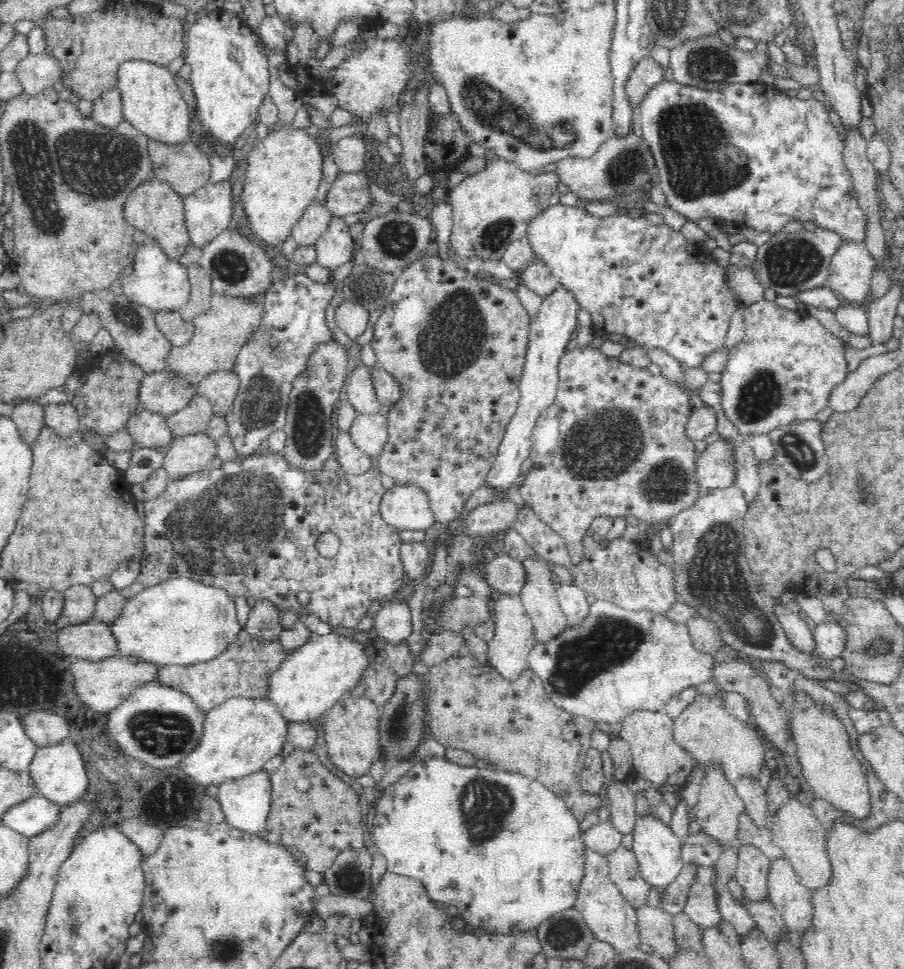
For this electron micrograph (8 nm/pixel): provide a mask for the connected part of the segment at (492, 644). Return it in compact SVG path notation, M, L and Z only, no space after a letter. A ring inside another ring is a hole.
M498 594L493 597L493 601L489 601L489 607L492 607L490 618L494 622L494 637L487 641L488 661L506 679L516 679L522 671L528 668L527 658L538 641L531 618L518 596Z

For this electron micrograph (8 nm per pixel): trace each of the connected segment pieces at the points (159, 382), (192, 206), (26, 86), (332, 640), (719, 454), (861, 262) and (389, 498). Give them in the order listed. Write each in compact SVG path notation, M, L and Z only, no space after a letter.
M173 369L147 373L139 388L142 407L165 417L186 408L196 394L196 382Z
M229 180L209 182L196 193L184 197L185 222L192 244L202 251L222 230L230 226L232 220L232 191L234 187Z
M48 52L30 53L19 62L15 73L23 92L28 95L35 95L46 87L52 87L63 78L60 61Z
M329 633L310 635L272 676L269 699L276 704L288 722L317 722L328 708L343 697L359 690L359 684L370 664L370 650L350 636Z
M718 439L707 444L705 449L695 456L694 481L704 488L724 488L733 483L733 461L730 449L724 441Z
M846 241L831 262L828 286L840 300L848 299L860 304L866 299L870 299L868 294L871 294L871 284L878 271L880 271L880 261L872 256L865 244L853 244Z
M398 484L388 489L381 502L383 519L399 531L431 531L437 526L428 493L417 484Z

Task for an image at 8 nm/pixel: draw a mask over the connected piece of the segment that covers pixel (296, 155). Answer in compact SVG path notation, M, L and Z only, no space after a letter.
M285 126L268 132L247 154L241 199L251 230L267 245L280 246L317 198L324 168L322 143L303 128Z

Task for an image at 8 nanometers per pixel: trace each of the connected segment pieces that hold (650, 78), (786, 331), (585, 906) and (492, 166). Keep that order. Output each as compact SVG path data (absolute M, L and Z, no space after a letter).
M651 56L640 59L626 76L626 82L622 86L628 106L636 110L646 92L662 80L662 67Z
M762 299L748 306L744 307L742 310L742 318L744 318L744 326L746 327L745 334L740 343L733 346L728 354L728 361L725 369L721 372L721 385L723 388L723 401L721 406L725 410L728 420L732 421L738 428L739 431L744 435L748 436L753 434L767 434L771 430L774 430L776 426L782 424L788 424L792 420L806 420L814 419L816 413L828 404L828 394L832 387L844 382L846 375L848 374L848 362L846 361L846 343L844 340L834 337L826 328L812 316L800 316L796 311L791 312L777 305L774 301L767 301Z
M586 848L585 873L582 879L575 908L595 940L608 943L615 953L639 950L639 933L634 908L623 900L616 885L608 879L608 863L599 852Z
M499 158L485 160L482 170L466 176L460 184L456 184L449 192L447 200L451 207L453 227L450 243L456 249L456 254L464 259L469 256L482 259L502 260L512 243L527 237L528 227L548 208L560 204L561 194L558 192L561 178L557 172L526 171L513 161Z

